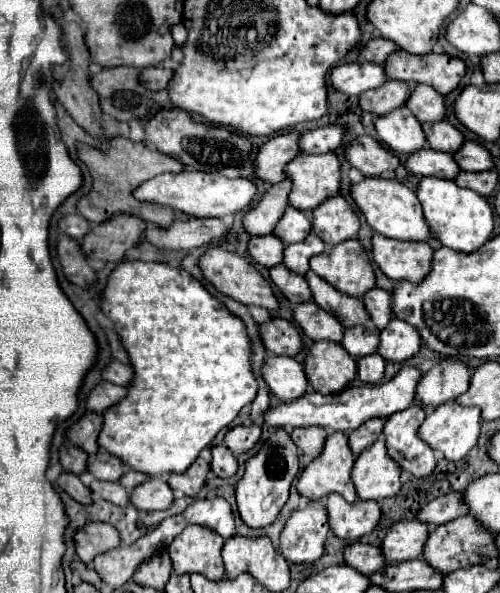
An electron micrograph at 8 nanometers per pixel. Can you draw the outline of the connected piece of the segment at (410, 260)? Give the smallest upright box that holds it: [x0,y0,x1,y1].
[373,234,433,284]

